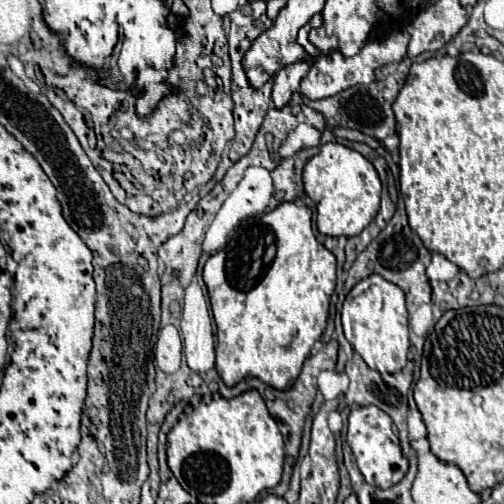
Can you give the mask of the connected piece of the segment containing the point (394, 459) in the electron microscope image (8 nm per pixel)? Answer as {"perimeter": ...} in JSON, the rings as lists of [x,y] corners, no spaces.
{"perimeter":[[[362,406],[350,412],[348,418],[348,444],[356,458],[358,470],[364,480],[378,488],[390,488],[398,484],[408,472],[408,460],[400,448],[398,434],[394,432],[394,424],[386,412],[376,406]]]}

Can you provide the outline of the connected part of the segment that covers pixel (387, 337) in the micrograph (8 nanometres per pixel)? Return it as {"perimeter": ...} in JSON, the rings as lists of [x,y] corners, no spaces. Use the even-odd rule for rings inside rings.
{"perimeter":[[[372,274],[358,282],[344,300],[342,326],[346,340],[370,368],[376,368],[382,374],[394,374],[406,366],[406,356],[410,348],[408,312],[404,292],[396,284],[384,280],[378,274]]]}

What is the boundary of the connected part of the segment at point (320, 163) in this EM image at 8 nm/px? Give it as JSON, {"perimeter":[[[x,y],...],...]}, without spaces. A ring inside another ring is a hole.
{"perimeter":[[[322,144],[320,152],[304,166],[304,190],[316,204],[318,232],[326,236],[356,236],[378,214],[380,208],[380,178],[374,166],[356,150],[342,144]]]}

